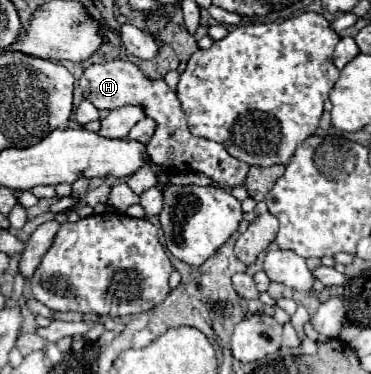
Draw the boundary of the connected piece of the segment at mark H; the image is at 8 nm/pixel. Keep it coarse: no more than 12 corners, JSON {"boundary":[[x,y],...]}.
{"boundary":[[129,60],[79,78],[99,110],[139,104],[155,120],[147,156],[165,174],[201,172],[227,190],[249,166],[189,132],[163,78]]}

